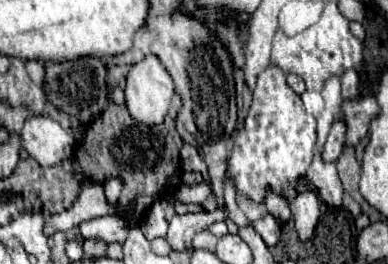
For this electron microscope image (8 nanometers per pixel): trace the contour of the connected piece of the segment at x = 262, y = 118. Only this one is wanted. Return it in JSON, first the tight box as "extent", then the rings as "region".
{"extent":[228,66,314,202],"region":[[[268,66],[258,76],[250,112],[236,136],[236,146],[228,158],[228,176],[234,180],[236,188],[254,202],[264,200],[266,186],[282,194],[286,200],[292,200],[296,196],[294,182],[306,174],[314,158],[314,142],[314,116],[306,114],[300,96],[288,88],[284,72],[276,66]]]}

